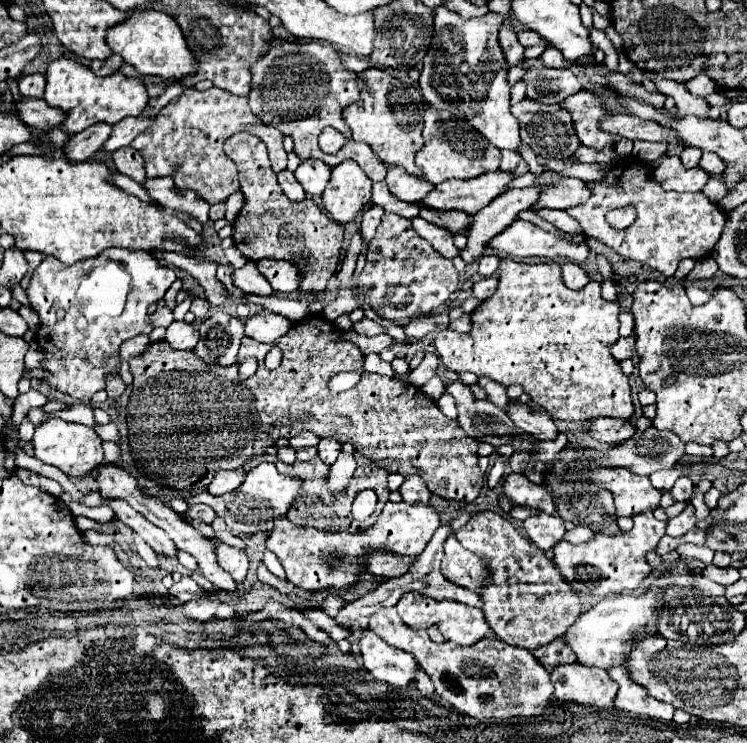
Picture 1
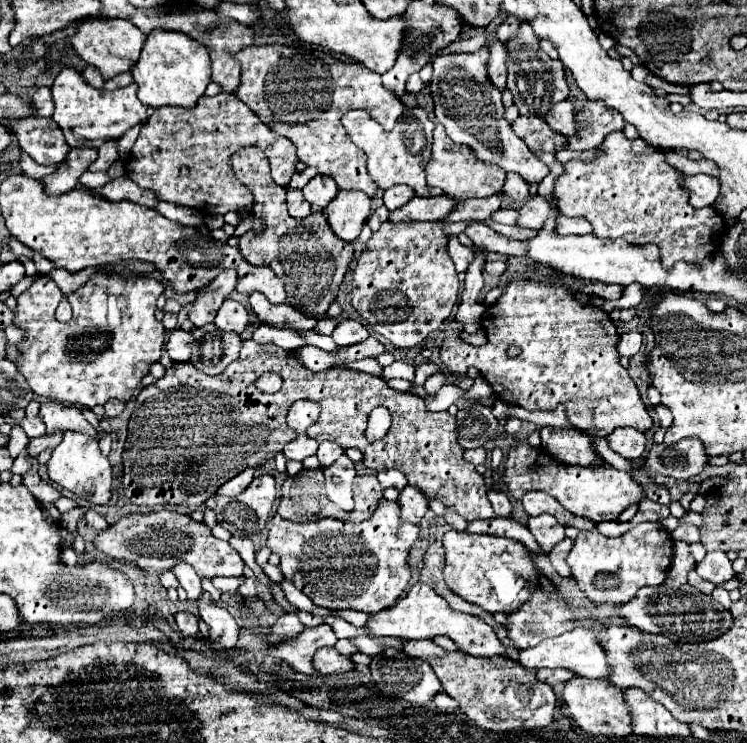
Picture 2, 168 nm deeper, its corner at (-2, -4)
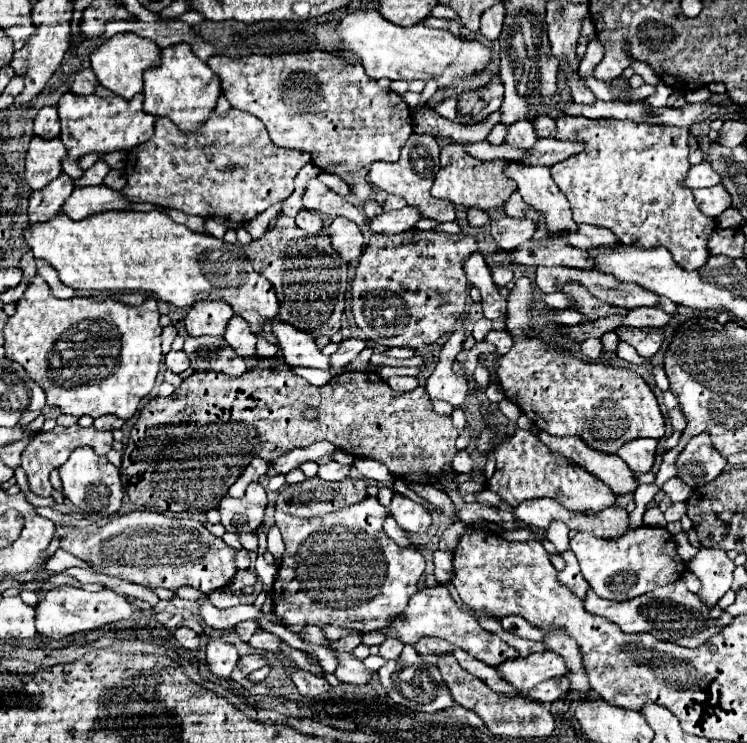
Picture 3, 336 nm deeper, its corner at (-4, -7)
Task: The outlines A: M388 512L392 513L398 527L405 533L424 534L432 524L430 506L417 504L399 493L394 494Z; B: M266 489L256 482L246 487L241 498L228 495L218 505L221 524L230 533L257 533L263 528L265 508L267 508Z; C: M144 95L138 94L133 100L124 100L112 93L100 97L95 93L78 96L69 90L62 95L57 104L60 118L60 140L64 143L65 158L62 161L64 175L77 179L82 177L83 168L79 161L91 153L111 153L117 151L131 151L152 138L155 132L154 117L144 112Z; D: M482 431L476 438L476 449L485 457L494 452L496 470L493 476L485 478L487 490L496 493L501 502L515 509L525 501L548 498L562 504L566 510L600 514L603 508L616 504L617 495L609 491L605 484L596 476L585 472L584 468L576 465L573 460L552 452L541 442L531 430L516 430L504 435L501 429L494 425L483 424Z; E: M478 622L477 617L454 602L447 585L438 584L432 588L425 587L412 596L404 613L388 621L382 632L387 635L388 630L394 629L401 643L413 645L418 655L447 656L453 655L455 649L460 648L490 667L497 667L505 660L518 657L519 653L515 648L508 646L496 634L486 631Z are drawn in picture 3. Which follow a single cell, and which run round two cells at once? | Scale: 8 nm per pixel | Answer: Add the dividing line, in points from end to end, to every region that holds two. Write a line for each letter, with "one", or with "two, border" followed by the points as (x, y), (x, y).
A: one
B: one
C: one
D: one
E: two, border (413, 645), (422, 636), (438, 636), (450, 642), (455, 648)

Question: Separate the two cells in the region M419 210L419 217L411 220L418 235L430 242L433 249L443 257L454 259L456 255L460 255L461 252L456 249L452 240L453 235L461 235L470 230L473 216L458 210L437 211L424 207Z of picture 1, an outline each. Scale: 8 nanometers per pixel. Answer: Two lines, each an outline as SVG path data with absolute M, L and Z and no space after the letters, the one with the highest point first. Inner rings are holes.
M420 207L419 210L421 219L440 228L448 229L453 235L461 235L461 233L470 230L470 226L472 226L473 216L464 213L464 211L437 211L437 209L424 207Z
M420 216L412 218L413 229L418 232L420 237L424 238L432 244L435 251L439 251L443 257L454 259L456 255L460 255L460 251L456 249L453 239L453 233L448 229L440 228L432 223L421 219Z

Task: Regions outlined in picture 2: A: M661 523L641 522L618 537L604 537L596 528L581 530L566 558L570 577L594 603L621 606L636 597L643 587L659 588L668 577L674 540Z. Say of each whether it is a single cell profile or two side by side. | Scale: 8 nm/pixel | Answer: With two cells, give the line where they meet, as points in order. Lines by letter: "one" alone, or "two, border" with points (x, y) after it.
A: one

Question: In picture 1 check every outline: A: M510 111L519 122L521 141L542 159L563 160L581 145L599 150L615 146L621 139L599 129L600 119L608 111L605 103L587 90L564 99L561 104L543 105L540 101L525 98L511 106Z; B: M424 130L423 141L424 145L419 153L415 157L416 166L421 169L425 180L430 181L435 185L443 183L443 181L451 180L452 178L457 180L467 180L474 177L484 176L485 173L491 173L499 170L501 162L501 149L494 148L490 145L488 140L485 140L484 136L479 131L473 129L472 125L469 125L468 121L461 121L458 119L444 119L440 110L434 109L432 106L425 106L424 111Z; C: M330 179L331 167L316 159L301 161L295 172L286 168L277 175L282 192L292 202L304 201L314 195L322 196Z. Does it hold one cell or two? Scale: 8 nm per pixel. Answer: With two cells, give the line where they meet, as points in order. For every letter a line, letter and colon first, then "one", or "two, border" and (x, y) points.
A: two, border (560, 105), (569, 113), (573, 129), (581, 144)
B: one
C: two, border (294, 172), (295, 179), (308, 196)

